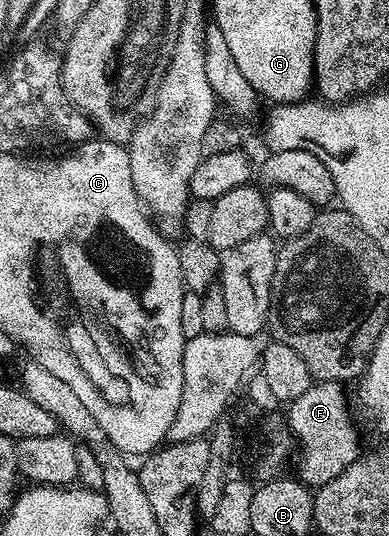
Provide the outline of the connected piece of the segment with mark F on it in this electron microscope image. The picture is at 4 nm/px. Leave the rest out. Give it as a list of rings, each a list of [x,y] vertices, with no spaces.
[[[339,380],[313,382],[306,394],[294,398],[287,405],[286,423],[298,445],[298,460],[300,456],[298,479],[313,490],[338,478],[338,474],[342,474],[342,470],[346,470],[361,451],[360,436],[348,421],[350,400],[344,397],[344,388]]]

